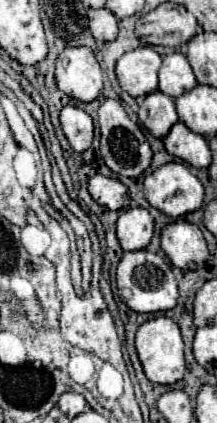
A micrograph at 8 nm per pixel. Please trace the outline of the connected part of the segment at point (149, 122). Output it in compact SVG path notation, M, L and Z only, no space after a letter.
M162 91L146 95L140 101L138 119L154 137L164 137L170 131L170 127L178 121L174 99L164 95Z

